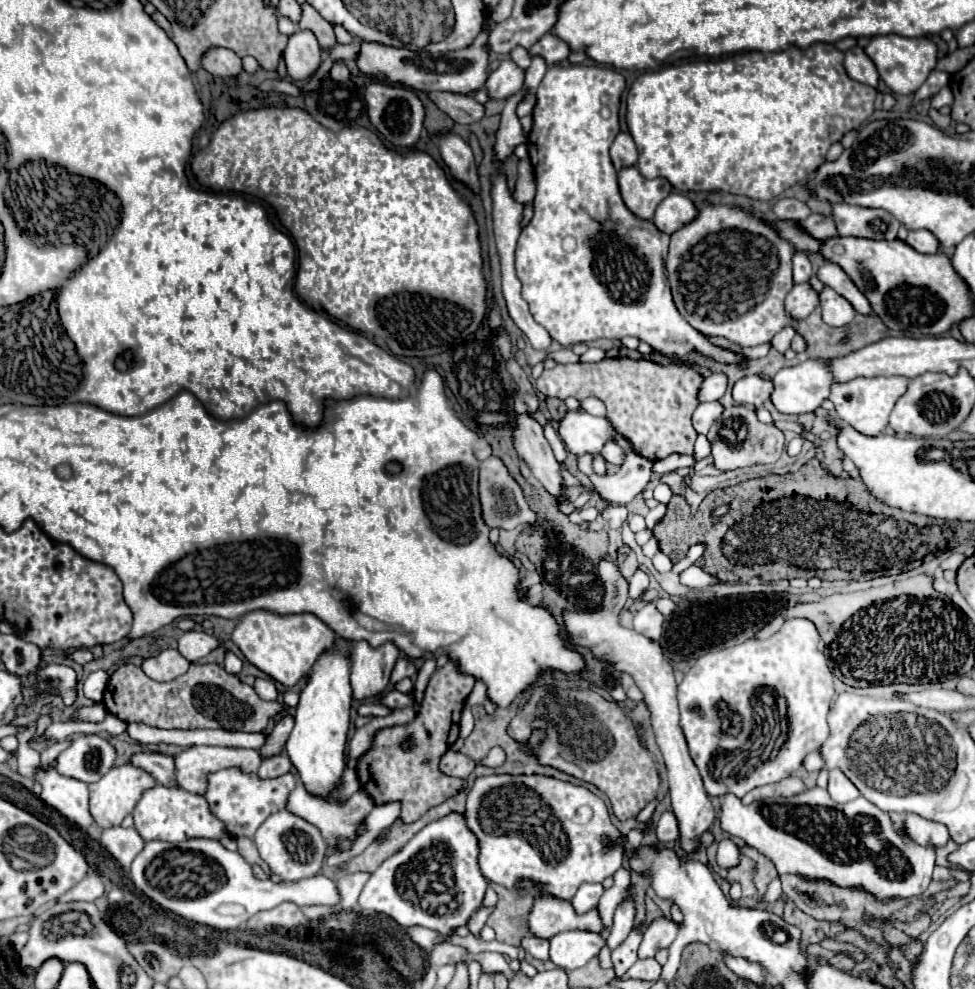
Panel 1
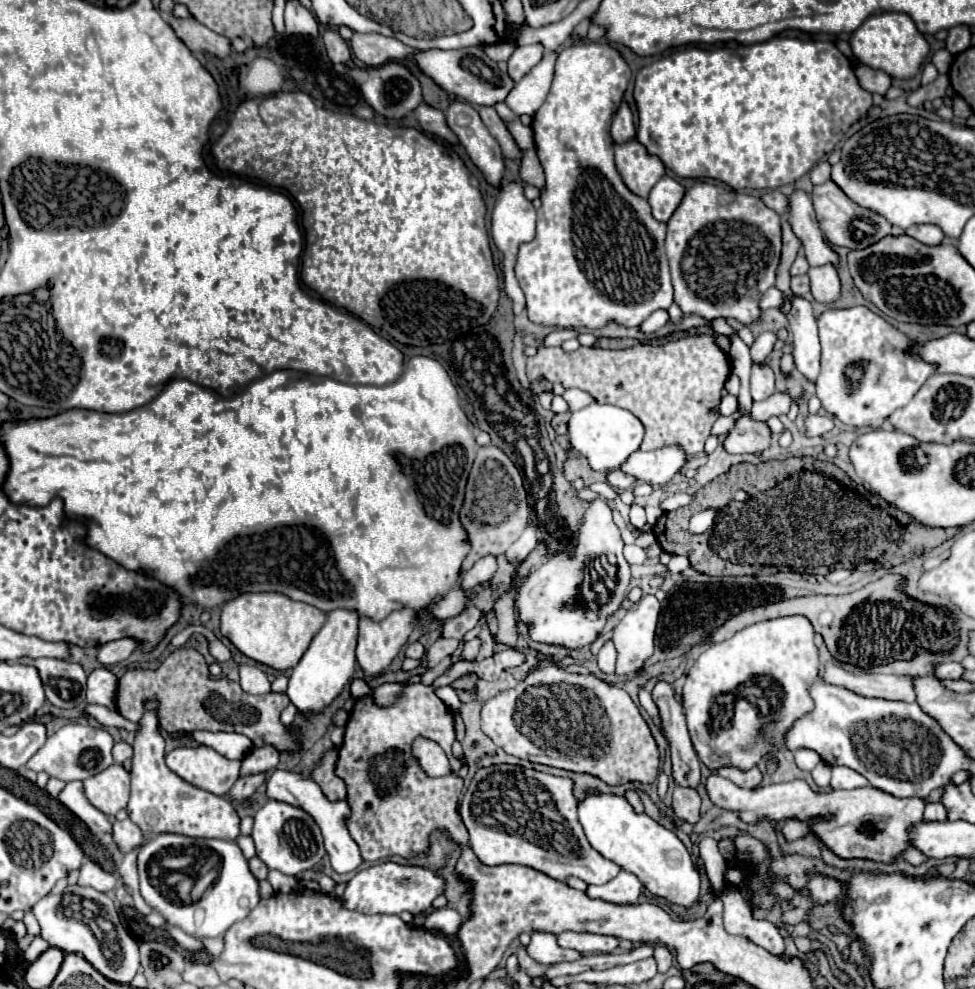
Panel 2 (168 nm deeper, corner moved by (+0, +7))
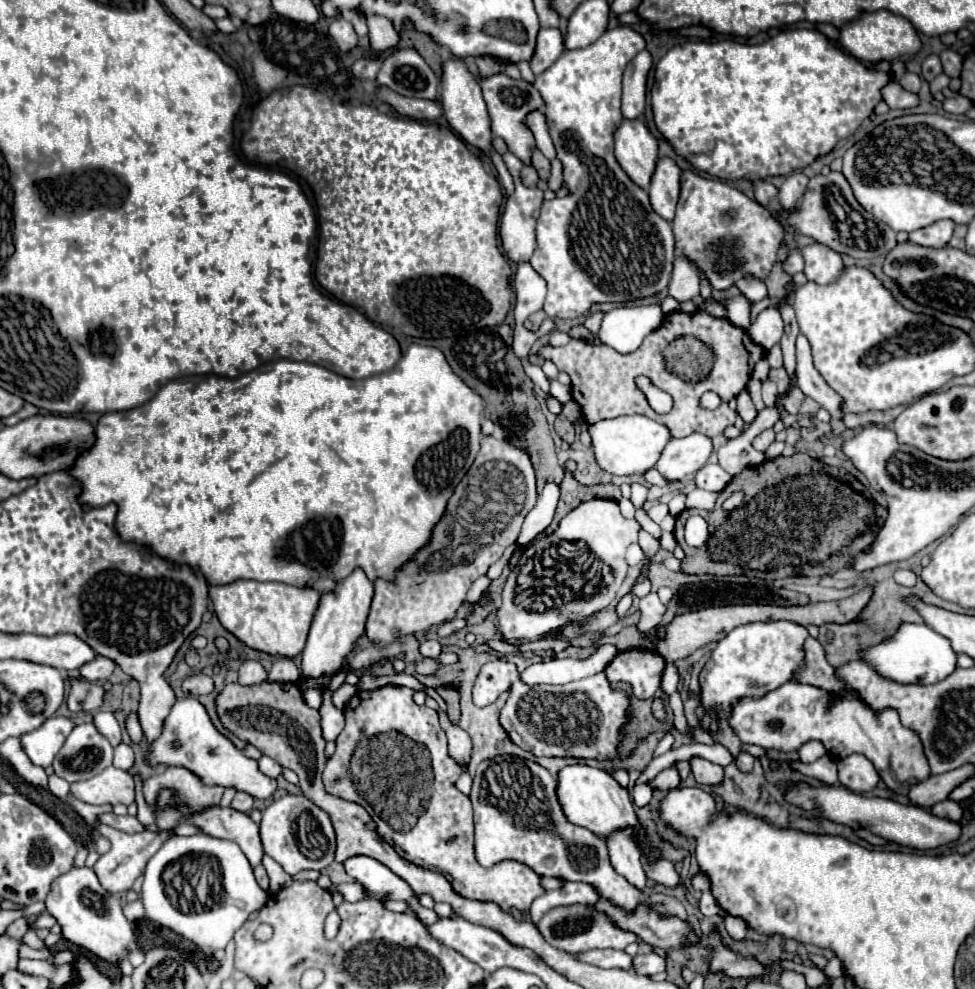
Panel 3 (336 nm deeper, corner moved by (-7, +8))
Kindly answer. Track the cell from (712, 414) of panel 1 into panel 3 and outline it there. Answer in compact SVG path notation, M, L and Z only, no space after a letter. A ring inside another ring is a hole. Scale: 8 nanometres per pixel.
M742 390L738 396L736 396L736 410L738 410L738 414L742 416L742 420L744 422L752 422L754 418L756 418L756 408L754 408L754 404L752 404L752 398L750 398L750 394L746 392L746 390Z

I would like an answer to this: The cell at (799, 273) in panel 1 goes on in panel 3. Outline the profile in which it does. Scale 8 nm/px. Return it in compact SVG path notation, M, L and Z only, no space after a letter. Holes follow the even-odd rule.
M792 250L790 252L790 256L788 256L788 260L784 262L784 272L786 274L790 274L790 276L794 276L796 272L802 272L804 270L804 258L800 256L800 252L798 250Z

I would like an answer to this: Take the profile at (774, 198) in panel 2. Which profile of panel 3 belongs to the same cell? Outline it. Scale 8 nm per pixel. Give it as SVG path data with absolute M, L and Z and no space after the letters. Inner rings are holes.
M764 180L756 182L756 200L762 206L768 206L776 198L778 198L778 188L776 186L772 186L770 182L764 182Z

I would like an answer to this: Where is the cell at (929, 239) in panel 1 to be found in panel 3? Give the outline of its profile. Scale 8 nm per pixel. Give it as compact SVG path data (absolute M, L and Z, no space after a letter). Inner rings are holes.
M938 220L926 228L910 232L910 242L928 248L944 248L952 238L952 230L954 230L952 220Z

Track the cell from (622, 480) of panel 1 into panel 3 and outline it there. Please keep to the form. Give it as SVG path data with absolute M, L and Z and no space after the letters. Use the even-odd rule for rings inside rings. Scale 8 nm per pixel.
M692 434L686 438L672 438L660 460L656 462L656 470L670 482L680 482L688 474L698 472L712 454L712 440L704 434Z

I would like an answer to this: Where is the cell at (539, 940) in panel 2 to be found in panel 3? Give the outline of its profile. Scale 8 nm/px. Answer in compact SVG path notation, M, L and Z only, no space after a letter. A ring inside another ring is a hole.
M588 950L574 956L576 960L584 960L586 964L594 964L600 968L632 968L632 956L624 950Z

